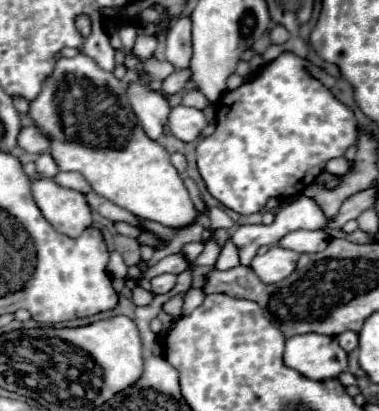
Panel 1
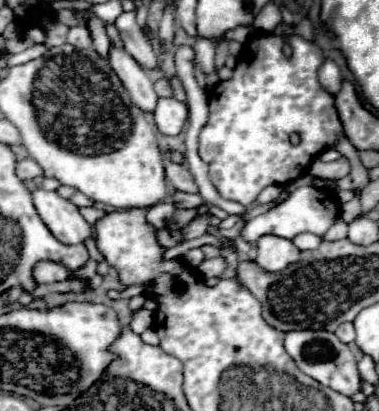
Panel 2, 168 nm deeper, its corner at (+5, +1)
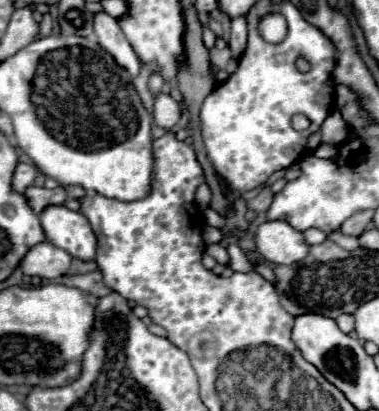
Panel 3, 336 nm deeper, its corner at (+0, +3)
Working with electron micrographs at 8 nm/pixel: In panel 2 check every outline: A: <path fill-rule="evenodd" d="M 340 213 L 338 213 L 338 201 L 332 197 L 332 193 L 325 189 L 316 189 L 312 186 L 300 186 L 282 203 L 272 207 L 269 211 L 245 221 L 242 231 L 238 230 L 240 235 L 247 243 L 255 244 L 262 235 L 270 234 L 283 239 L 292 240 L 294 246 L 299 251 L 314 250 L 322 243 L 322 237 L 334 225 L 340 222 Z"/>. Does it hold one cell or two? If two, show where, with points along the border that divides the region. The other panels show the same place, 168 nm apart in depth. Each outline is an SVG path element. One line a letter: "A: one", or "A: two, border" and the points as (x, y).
A: two, border (321, 237), (318, 234), (305, 231), (296, 234), (291, 239)

